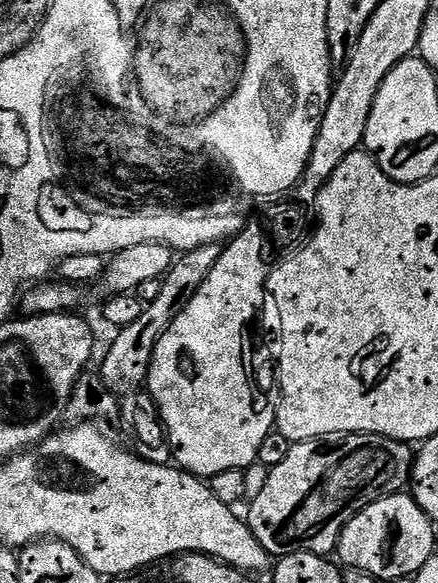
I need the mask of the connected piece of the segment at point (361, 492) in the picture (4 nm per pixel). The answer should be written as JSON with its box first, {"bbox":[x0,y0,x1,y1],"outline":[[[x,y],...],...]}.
{"bbox":[248,434,414,557],"outline":[[[342,434],[296,441],[287,458],[269,469],[266,486],[248,505],[248,526],[270,557],[296,552],[332,557],[342,530],[355,514],[410,483],[414,459],[408,443],[386,436]]]}

